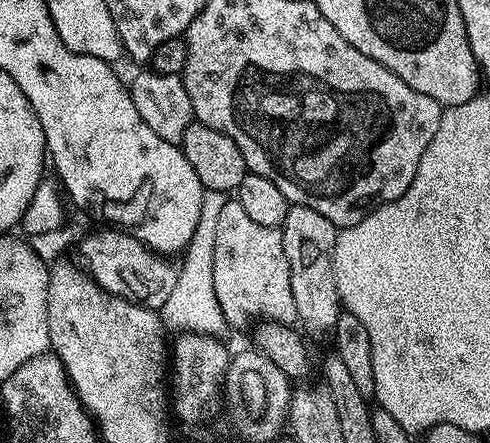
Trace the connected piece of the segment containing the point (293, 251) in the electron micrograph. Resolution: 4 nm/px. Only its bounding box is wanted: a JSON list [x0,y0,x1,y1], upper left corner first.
[279,204,343,337]

